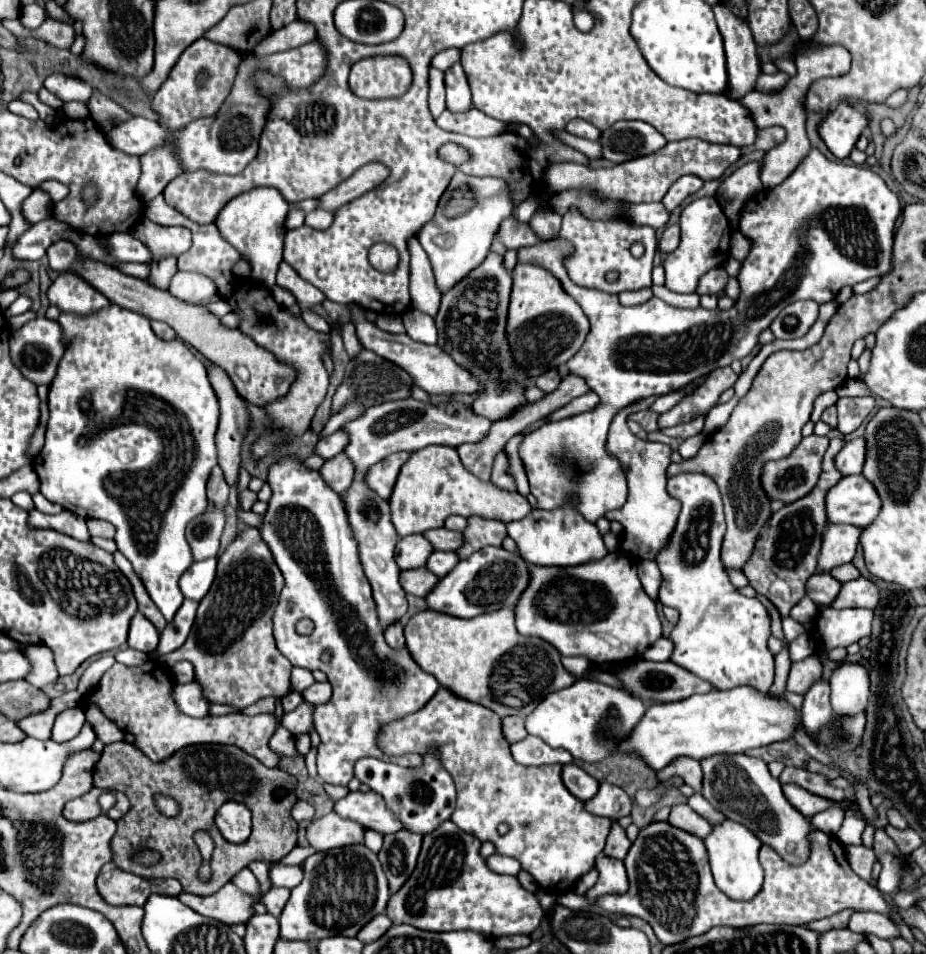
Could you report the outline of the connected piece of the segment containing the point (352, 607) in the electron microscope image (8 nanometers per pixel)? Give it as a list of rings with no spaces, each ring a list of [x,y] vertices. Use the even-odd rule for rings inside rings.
[[[285,458],[279,464],[269,468],[267,478],[273,494],[269,500],[267,512],[261,516],[263,522],[259,526],[261,538],[269,546],[279,570],[285,578],[285,588],[281,590],[279,604],[273,616],[273,634],[279,652],[293,664],[301,668],[319,668],[327,674],[333,696],[325,706],[315,708],[315,730],[321,736],[321,744],[317,748],[317,770],[323,782],[347,786],[353,778],[353,764],[359,758],[373,756],[379,760],[391,760],[403,768],[419,768],[423,758],[419,754],[405,754],[405,756],[383,756],[377,748],[375,738],[383,720],[395,720],[403,714],[411,714],[421,710],[439,690],[439,682],[431,676],[421,672],[421,668],[409,658],[407,652],[393,652],[383,638],[383,630],[377,622],[375,602],[371,596],[371,586],[361,570],[357,542],[349,530],[343,500],[335,494],[319,476],[319,472],[305,470],[301,460]],[[311,618],[315,622],[315,630],[311,636],[299,636],[295,630],[297,620]],[[321,650],[331,650],[331,662],[323,664],[319,660]]]

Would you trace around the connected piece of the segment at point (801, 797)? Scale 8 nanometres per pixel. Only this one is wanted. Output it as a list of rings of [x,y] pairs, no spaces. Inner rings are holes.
[[[783,784],[783,792],[787,796],[787,800],[807,818],[815,816],[817,812],[821,810],[827,810],[831,806],[837,806],[841,810],[851,810],[851,806],[857,806],[857,802],[851,802],[851,800],[841,800],[841,802],[833,802],[833,800],[827,800],[827,798],[821,798],[821,796],[815,796],[807,790],[803,790],[801,786],[797,784]]]

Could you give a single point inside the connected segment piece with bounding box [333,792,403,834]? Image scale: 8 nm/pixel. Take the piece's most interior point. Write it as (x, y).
(368, 809)

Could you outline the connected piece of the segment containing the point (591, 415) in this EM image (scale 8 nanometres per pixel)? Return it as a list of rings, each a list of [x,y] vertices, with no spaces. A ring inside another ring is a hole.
[[[811,150],[811,152],[807,154],[807,158],[797,166],[797,170],[795,170],[783,184],[765,190],[765,194],[763,194],[763,190],[761,190],[759,194],[755,194],[755,196],[745,204],[745,210],[741,212],[741,220],[739,220],[739,230],[753,242],[753,246],[751,246],[749,256],[743,260],[743,264],[741,264],[741,274],[739,274],[739,278],[737,278],[737,280],[739,280],[739,286],[741,286],[741,298],[735,302],[735,308],[725,310],[725,312],[721,312],[721,310],[705,310],[705,308],[683,310],[683,308],[675,308],[675,306],[671,306],[671,304],[659,300],[657,296],[653,296],[651,300],[647,300],[647,302],[643,302],[643,304],[637,304],[637,306],[623,306],[615,294],[605,294],[605,292],[599,292],[599,290],[581,288],[581,286],[577,286],[577,284],[573,284],[573,282],[569,280],[569,276],[567,276],[567,272],[565,272],[565,268],[563,268],[563,260],[565,260],[565,256],[571,252],[569,242],[541,242],[541,244],[537,244],[537,246],[519,248],[519,250],[517,250],[517,260],[523,262],[523,264],[529,262],[529,264],[535,264],[535,266],[541,266],[541,268],[549,270],[549,272],[561,282],[563,290],[565,290],[571,298],[577,300],[577,304],[583,308],[585,316],[589,318],[591,330],[589,330],[589,334],[587,334],[583,346],[579,348],[579,352],[577,352],[567,364],[561,364],[561,366],[557,368],[557,372],[559,372],[561,378],[565,378],[565,376],[569,376],[569,374],[581,376],[581,378],[595,390],[595,394],[601,398],[601,402],[595,406],[594,410],[565,418],[565,420],[559,420],[559,422],[545,424],[545,426],[537,428],[535,432],[531,432],[529,436],[525,436],[525,440],[523,440],[523,444],[521,444],[521,458],[523,458],[525,470],[527,470],[527,474],[529,474],[531,494],[537,498],[537,508],[553,510],[553,508],[565,506],[565,502],[569,502],[569,500],[577,500],[577,502],[575,502],[575,506],[577,506],[575,510],[577,510],[585,520],[589,520],[589,522],[597,522],[597,518],[601,518],[601,516],[603,516],[605,512],[609,512],[611,508],[621,508],[621,506],[625,504],[625,496],[627,496],[625,474],[623,474],[619,462],[617,462],[613,456],[609,456],[607,450],[605,450],[607,430],[609,430],[609,426],[611,426],[613,416],[615,416],[621,408],[629,406],[631,402],[635,402],[635,400],[639,400],[639,398],[647,398],[647,396],[653,396],[653,394],[669,394],[669,392],[677,390],[679,386],[685,386],[685,384],[689,384],[689,382],[693,382],[693,380],[697,380],[697,378],[701,378],[701,376],[707,376],[707,374],[709,374],[711,370],[715,370],[715,368],[729,366],[733,360],[745,358],[745,356],[755,348],[759,334],[761,334],[765,328],[769,328],[769,324],[773,322],[773,318],[775,318],[785,306],[789,306],[789,304],[793,304],[793,302],[797,302],[797,300],[815,300],[817,304],[823,304],[823,302],[833,300],[835,294],[837,294],[843,286],[855,286],[855,284],[859,284],[859,282],[863,282],[863,280],[867,280],[867,278],[887,274],[887,272],[891,270],[893,226],[895,226],[895,220],[897,220],[897,216],[899,216],[899,210],[901,210],[901,204],[899,204],[897,194],[893,194],[893,192],[887,188],[887,184],[883,182],[883,178],[881,178],[879,174],[875,174],[869,167],[856,164],[847,165],[842,161],[829,162],[819,150]]]

